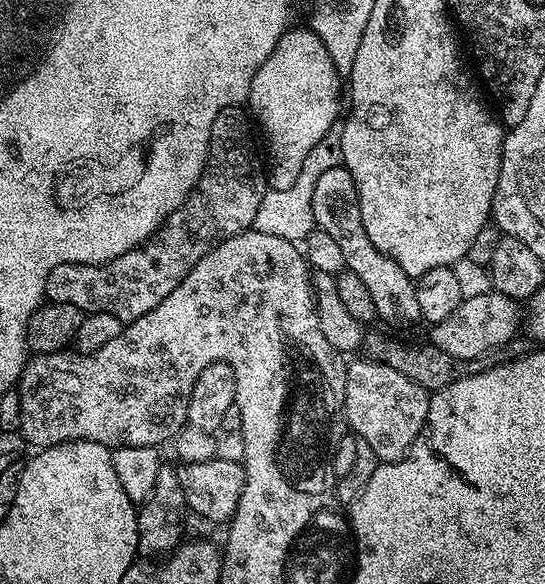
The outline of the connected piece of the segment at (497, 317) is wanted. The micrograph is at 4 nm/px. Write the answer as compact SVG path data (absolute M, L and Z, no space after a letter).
M493 289L478 297L463 298L461 305L457 305L457 309L453 309L453 313L445 317L445 321L434 324L430 331L430 346L441 349L441 353L449 353L449 357L460 361L479 359L482 355L505 346L521 331L521 307L516 300Z

